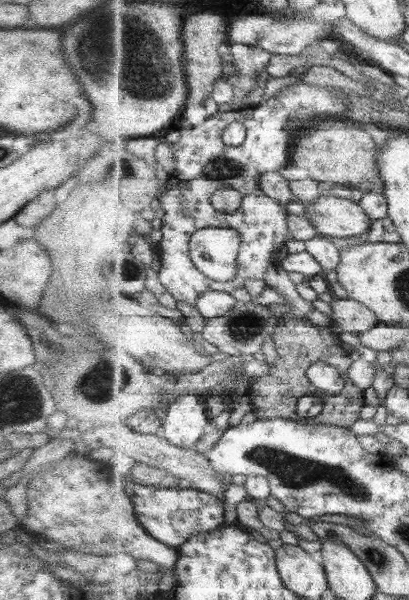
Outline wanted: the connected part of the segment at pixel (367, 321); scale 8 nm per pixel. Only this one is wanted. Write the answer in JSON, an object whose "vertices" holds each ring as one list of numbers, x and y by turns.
{"vertices":[[333,297,330,305,332,309,331,317,334,321,331,328,338,336,344,332,361,335,381,324,374,311,370,311,366,305,362,305,354,299]]}

